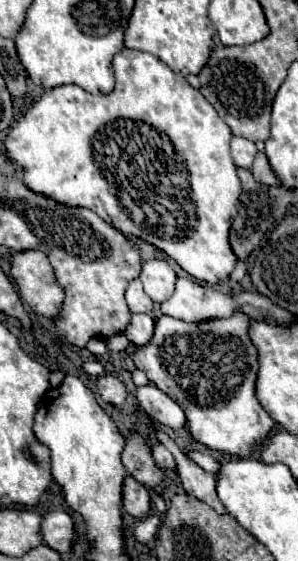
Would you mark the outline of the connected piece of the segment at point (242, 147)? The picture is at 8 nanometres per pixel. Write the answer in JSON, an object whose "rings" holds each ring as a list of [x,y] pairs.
{"rings":[[[233,136],[231,138],[231,156],[233,156],[237,166],[249,170],[251,164],[253,164],[255,154],[257,154],[255,142],[251,142],[247,138],[241,138],[241,136]]]}

